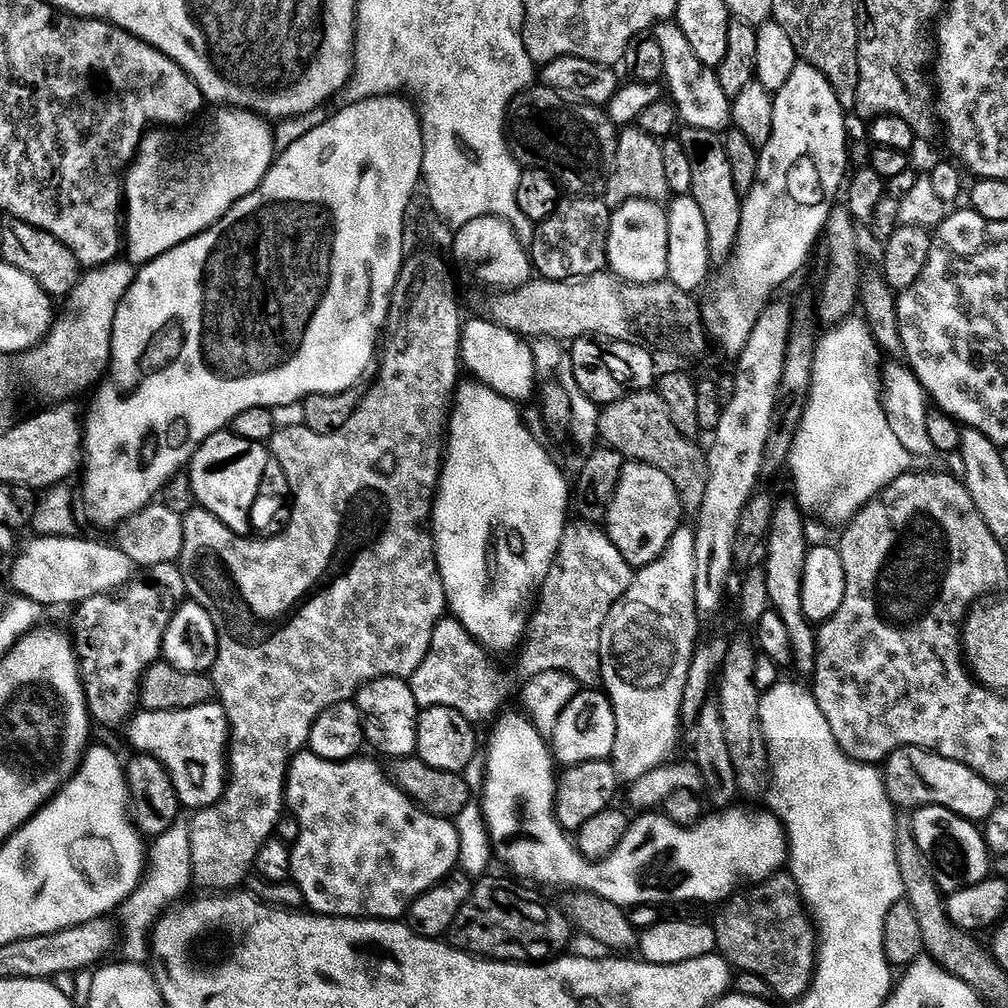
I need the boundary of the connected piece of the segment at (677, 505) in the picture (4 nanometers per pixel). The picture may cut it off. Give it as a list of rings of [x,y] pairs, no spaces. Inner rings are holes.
[[[625,463],[618,490],[608,507],[606,531],[614,547],[620,551],[625,564],[633,569],[640,569],[640,544],[662,544],[677,539],[676,531],[680,528],[682,507],[679,490],[674,482],[662,470],[654,465]]]

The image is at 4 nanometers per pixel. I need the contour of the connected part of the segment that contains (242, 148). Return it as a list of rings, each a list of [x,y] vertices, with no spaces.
[[[224,110],[216,116],[212,132],[200,140],[196,152],[184,152],[181,156],[171,156],[164,147],[168,140],[163,131],[156,130],[145,135],[136,159],[132,161],[124,178],[124,208],[126,209],[126,256],[132,264],[143,266],[159,256],[165,256],[179,244],[185,244],[200,232],[207,232],[213,224],[231,210],[242,198],[246,198],[264,181],[264,175],[272,169],[274,151],[272,144],[264,140],[260,148],[244,144],[244,132],[240,129],[241,113]]]

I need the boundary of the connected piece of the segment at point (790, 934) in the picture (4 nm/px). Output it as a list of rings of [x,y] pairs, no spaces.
[[[777,874],[744,891],[733,895],[719,909],[720,917],[714,921],[719,955],[733,969],[764,979],[782,999],[803,1000],[816,975],[818,936],[811,927],[796,928],[796,911],[802,908],[796,882],[791,875]]]

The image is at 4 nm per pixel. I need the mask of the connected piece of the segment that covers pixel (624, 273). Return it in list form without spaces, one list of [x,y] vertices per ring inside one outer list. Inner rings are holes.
[[[628,200],[625,204],[619,205],[613,212],[616,213],[613,214],[612,221],[608,224],[607,267],[621,279],[634,284],[656,284],[659,280],[668,280],[668,213],[665,205],[654,200]]]

